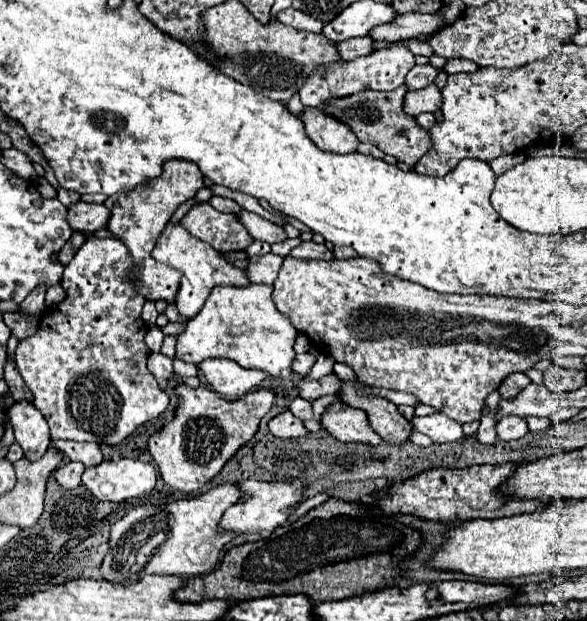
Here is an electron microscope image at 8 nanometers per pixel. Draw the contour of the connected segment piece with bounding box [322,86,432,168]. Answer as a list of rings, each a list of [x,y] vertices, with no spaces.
[[[400,86],[390,92],[374,92],[374,90],[368,92],[366,90],[366,92],[358,92],[354,96],[338,98],[338,100],[326,104],[322,110],[330,112],[334,118],[348,124],[360,142],[376,144],[384,154],[390,154],[398,162],[404,162],[410,168],[414,168],[416,162],[430,150],[432,142],[430,142],[428,132],[418,128],[414,118],[410,118],[402,112],[402,100],[404,100],[406,90],[408,90],[406,86]]]

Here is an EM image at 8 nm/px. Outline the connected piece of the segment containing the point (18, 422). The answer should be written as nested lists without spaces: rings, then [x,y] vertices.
[[[20,400],[12,404],[8,418],[14,428],[16,442],[24,450],[24,456],[28,460],[42,458],[50,446],[50,428],[38,408],[28,400]]]

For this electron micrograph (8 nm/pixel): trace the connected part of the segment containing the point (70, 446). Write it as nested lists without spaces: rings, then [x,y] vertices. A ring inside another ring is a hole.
[[[54,440],[54,446],[62,450],[70,460],[82,462],[86,468],[96,466],[102,462],[102,452],[98,444],[90,442],[74,442],[74,440]]]

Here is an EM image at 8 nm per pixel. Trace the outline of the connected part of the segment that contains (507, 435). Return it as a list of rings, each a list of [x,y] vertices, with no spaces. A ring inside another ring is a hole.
[[[506,416],[506,420],[498,420],[496,432],[500,440],[512,442],[512,440],[520,440],[522,436],[526,436],[528,424],[522,416]]]

